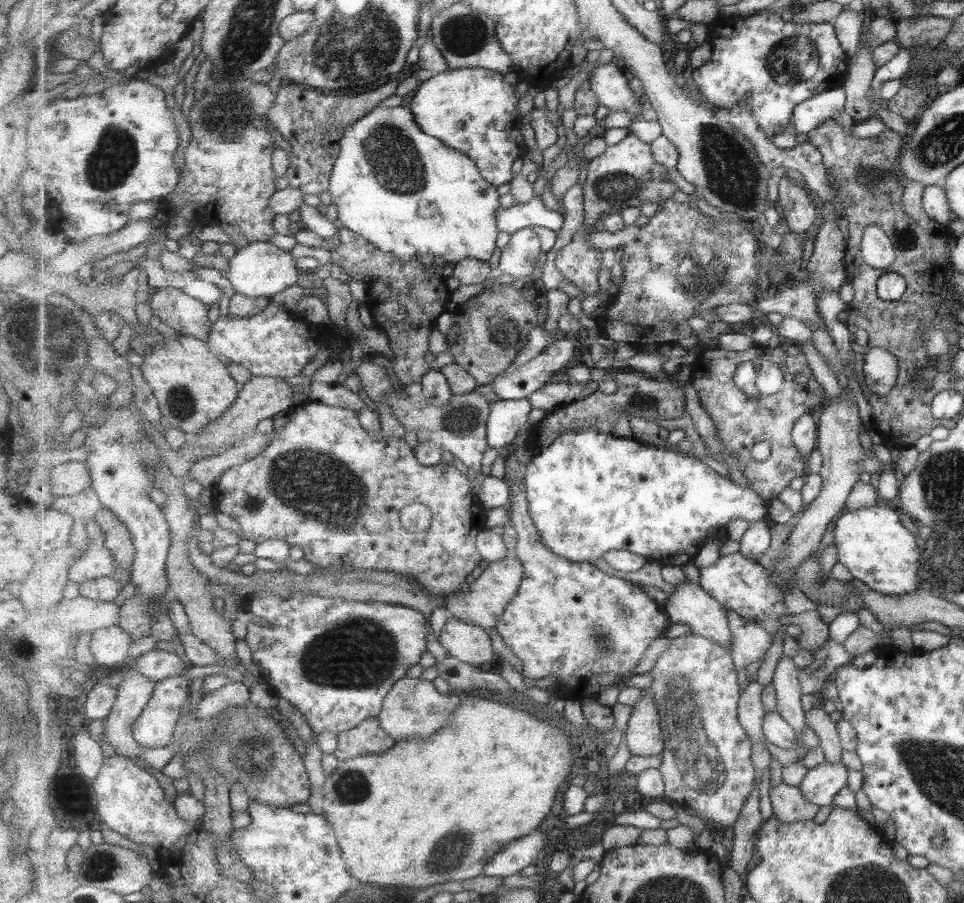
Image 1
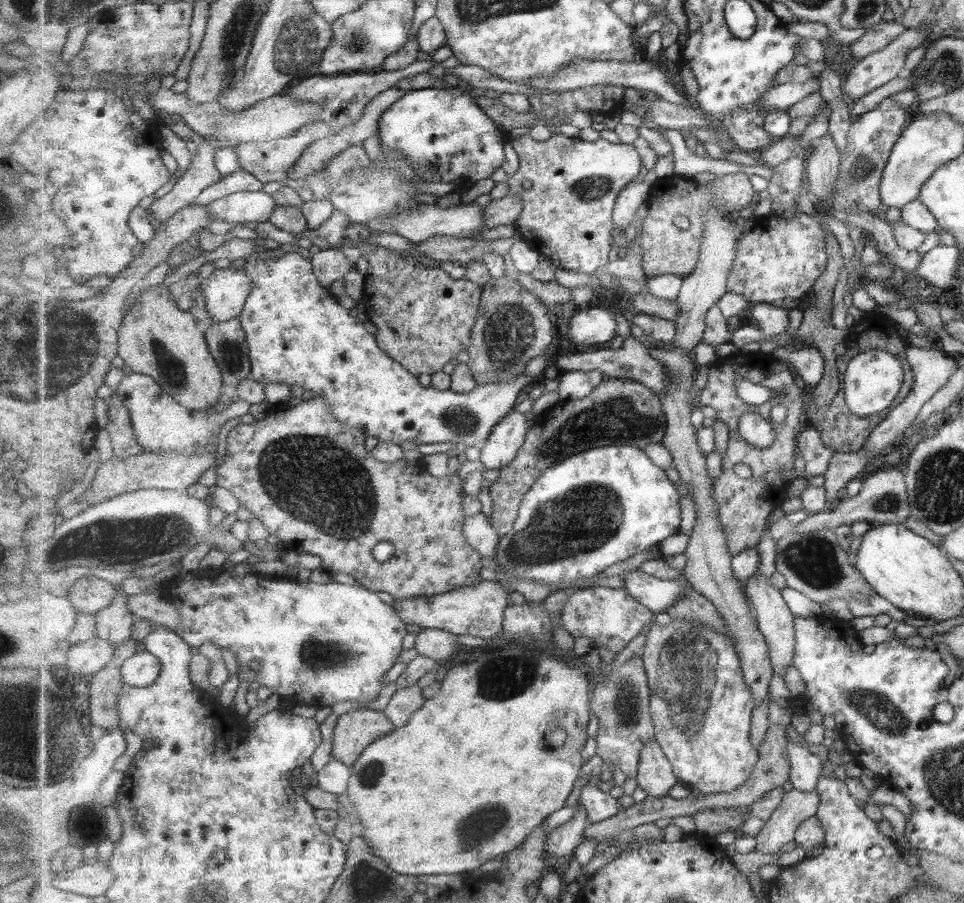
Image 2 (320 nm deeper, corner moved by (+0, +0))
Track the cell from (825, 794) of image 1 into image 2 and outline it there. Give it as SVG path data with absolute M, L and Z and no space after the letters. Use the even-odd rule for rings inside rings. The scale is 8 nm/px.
M787 791L777 810L757 836L756 850L763 854L781 854L785 844L796 840L799 827L818 814L821 804L819 793Z

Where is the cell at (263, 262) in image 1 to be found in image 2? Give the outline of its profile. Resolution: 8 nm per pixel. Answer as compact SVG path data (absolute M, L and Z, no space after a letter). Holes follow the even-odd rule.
M225 268L216 270L208 279L205 279L200 285L200 290L204 294L207 310L213 322L229 322L242 315L246 300L252 291L253 281L249 279L247 268L236 270Z

